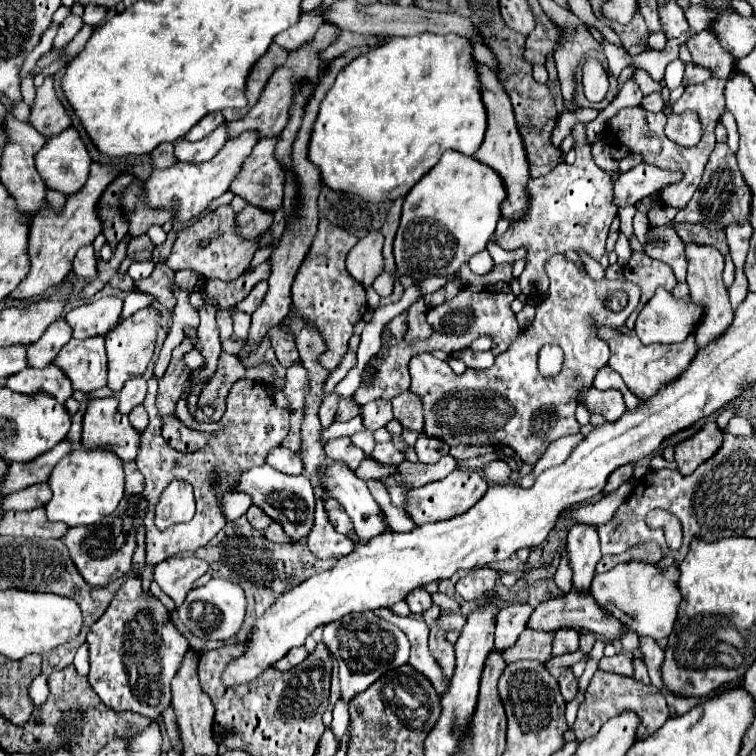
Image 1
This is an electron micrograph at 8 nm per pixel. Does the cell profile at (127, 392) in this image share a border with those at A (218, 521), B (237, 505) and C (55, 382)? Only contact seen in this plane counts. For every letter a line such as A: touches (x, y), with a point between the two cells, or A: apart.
A: touches (146, 393)
B: apart
C: apart

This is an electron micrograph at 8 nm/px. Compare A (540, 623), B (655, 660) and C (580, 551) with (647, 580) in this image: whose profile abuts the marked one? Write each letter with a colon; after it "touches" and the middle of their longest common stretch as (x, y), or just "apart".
A: touches (609, 613)
B: touches (652, 638)
C: touches (590, 583)

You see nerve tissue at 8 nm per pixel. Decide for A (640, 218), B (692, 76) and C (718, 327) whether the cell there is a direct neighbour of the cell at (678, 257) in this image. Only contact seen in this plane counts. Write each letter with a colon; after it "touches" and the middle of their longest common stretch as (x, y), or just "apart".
A: touches (646, 234)
B: apart
C: touches (686, 262)

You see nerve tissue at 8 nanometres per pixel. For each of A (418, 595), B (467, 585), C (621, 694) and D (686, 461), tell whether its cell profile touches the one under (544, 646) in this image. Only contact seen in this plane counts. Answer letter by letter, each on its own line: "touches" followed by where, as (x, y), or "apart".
A: apart
B: apart
C: apart
D: apart

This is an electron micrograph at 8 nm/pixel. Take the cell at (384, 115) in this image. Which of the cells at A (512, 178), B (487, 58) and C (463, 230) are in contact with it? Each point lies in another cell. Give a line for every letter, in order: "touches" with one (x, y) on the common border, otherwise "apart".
A: touches (483, 107)
B: touches (471, 51)
C: touches (459, 152)

